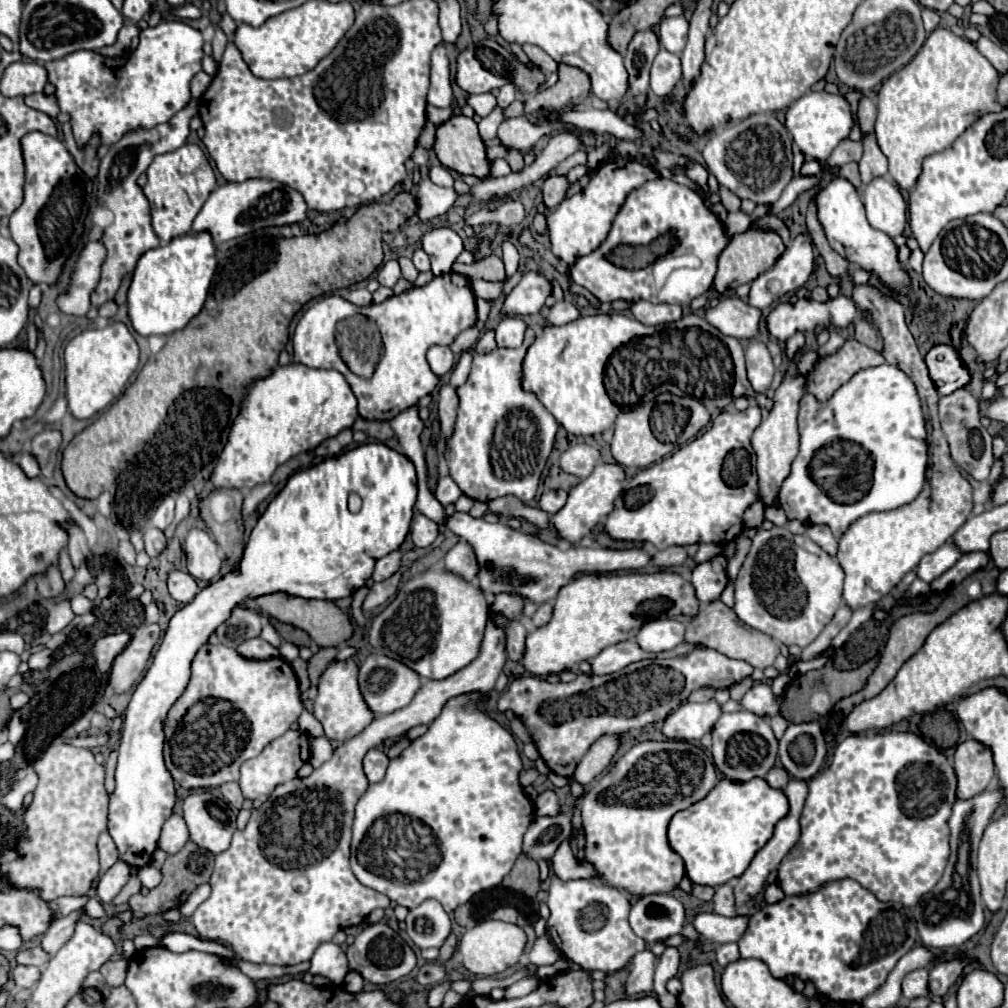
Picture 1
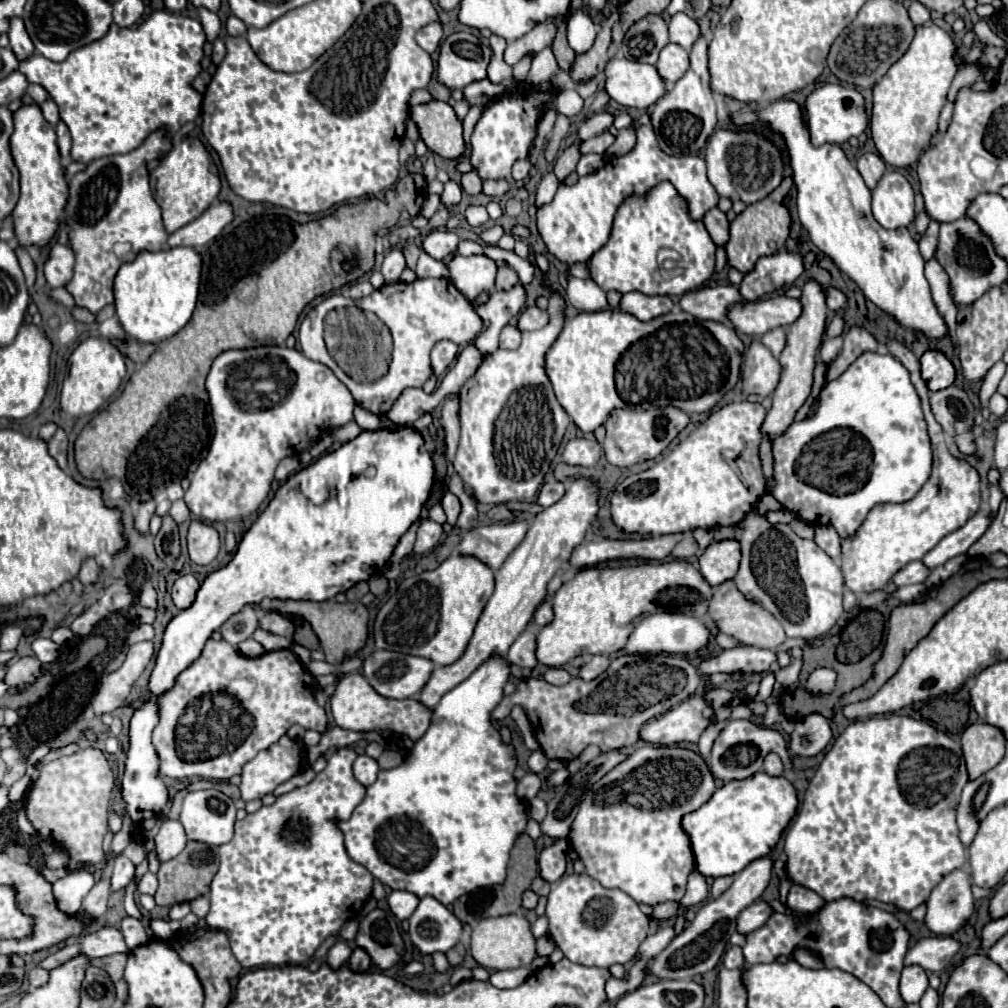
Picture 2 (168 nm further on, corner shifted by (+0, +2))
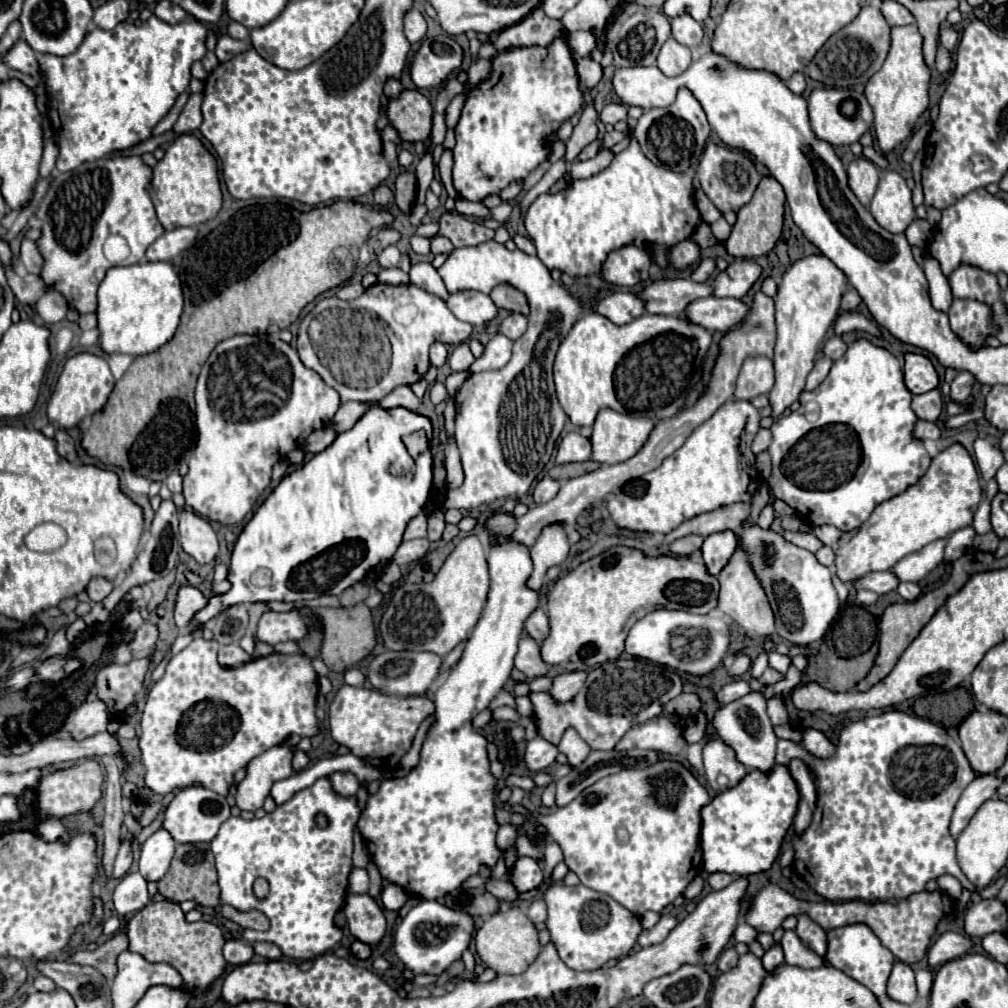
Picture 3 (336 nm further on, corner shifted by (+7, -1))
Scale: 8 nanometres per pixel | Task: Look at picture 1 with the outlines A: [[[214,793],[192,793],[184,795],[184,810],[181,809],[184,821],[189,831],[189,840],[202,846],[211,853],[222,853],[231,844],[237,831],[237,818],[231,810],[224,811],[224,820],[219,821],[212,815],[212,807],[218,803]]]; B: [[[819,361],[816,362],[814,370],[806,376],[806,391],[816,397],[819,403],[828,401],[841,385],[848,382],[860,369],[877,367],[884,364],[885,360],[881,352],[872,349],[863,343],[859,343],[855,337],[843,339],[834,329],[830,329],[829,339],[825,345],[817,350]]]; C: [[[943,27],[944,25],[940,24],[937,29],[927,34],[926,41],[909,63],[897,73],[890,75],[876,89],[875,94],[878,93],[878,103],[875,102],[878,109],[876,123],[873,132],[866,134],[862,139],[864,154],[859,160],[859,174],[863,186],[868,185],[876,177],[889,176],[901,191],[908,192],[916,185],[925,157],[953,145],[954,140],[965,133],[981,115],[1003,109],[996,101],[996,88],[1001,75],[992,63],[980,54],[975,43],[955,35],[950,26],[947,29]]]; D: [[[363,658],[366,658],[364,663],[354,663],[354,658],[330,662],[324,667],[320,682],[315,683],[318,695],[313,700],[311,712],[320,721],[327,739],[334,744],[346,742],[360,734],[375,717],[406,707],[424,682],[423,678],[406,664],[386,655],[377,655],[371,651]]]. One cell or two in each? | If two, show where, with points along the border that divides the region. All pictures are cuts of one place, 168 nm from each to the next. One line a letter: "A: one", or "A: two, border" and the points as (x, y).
A: one
B: two, border (845, 339), (837, 350), (826, 356), (819, 357)
C: two, border (873, 132), (876, 144), (887, 160), (889, 175)
D: two, border (359, 663), (359, 691), (362, 699), (376, 716)

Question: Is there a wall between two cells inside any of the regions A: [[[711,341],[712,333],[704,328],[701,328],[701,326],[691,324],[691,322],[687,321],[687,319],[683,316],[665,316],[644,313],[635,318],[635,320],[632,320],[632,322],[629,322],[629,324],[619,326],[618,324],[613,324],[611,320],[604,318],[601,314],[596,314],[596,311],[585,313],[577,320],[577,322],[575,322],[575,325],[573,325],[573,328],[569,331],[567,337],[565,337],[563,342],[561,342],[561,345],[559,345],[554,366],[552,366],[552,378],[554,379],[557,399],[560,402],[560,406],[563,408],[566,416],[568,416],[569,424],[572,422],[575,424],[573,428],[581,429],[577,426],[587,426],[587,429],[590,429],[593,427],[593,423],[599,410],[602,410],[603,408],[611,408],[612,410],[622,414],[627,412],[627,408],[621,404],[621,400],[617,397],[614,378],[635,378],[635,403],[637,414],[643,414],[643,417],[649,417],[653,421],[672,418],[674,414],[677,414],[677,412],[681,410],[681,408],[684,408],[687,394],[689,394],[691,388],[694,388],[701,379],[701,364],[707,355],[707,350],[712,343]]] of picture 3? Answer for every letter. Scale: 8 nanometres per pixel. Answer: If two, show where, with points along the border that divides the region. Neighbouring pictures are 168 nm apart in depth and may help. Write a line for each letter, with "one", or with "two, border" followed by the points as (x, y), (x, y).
A: one

